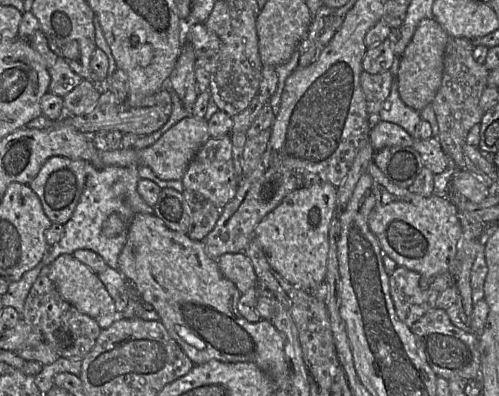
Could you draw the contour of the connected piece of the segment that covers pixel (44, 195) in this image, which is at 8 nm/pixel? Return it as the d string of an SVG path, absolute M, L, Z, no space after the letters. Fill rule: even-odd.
M60 156L51 157L29 184L31 190L39 197L44 213L52 223L65 225L71 219L85 187L85 165L84 160L72 160Z

